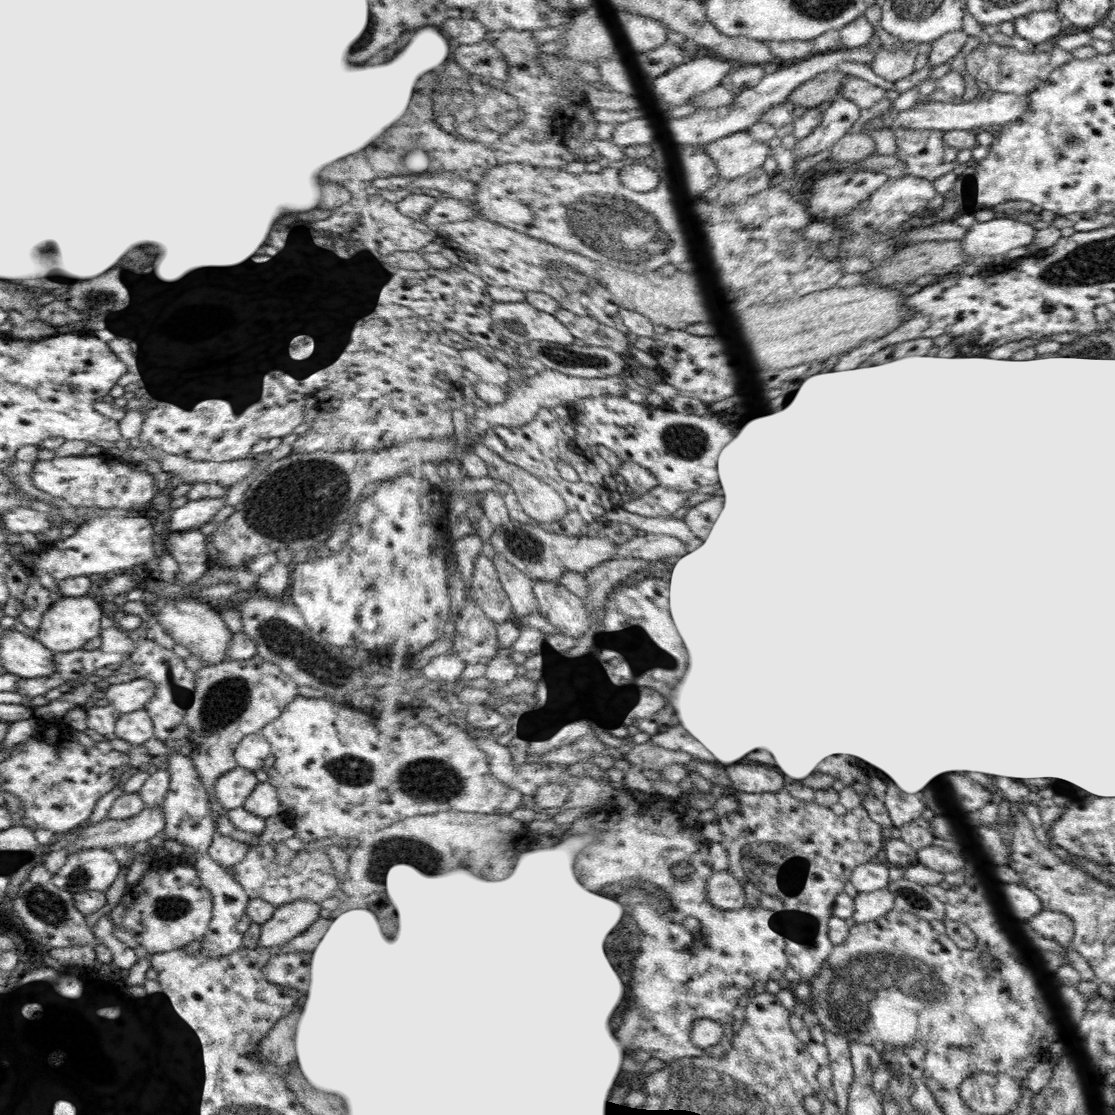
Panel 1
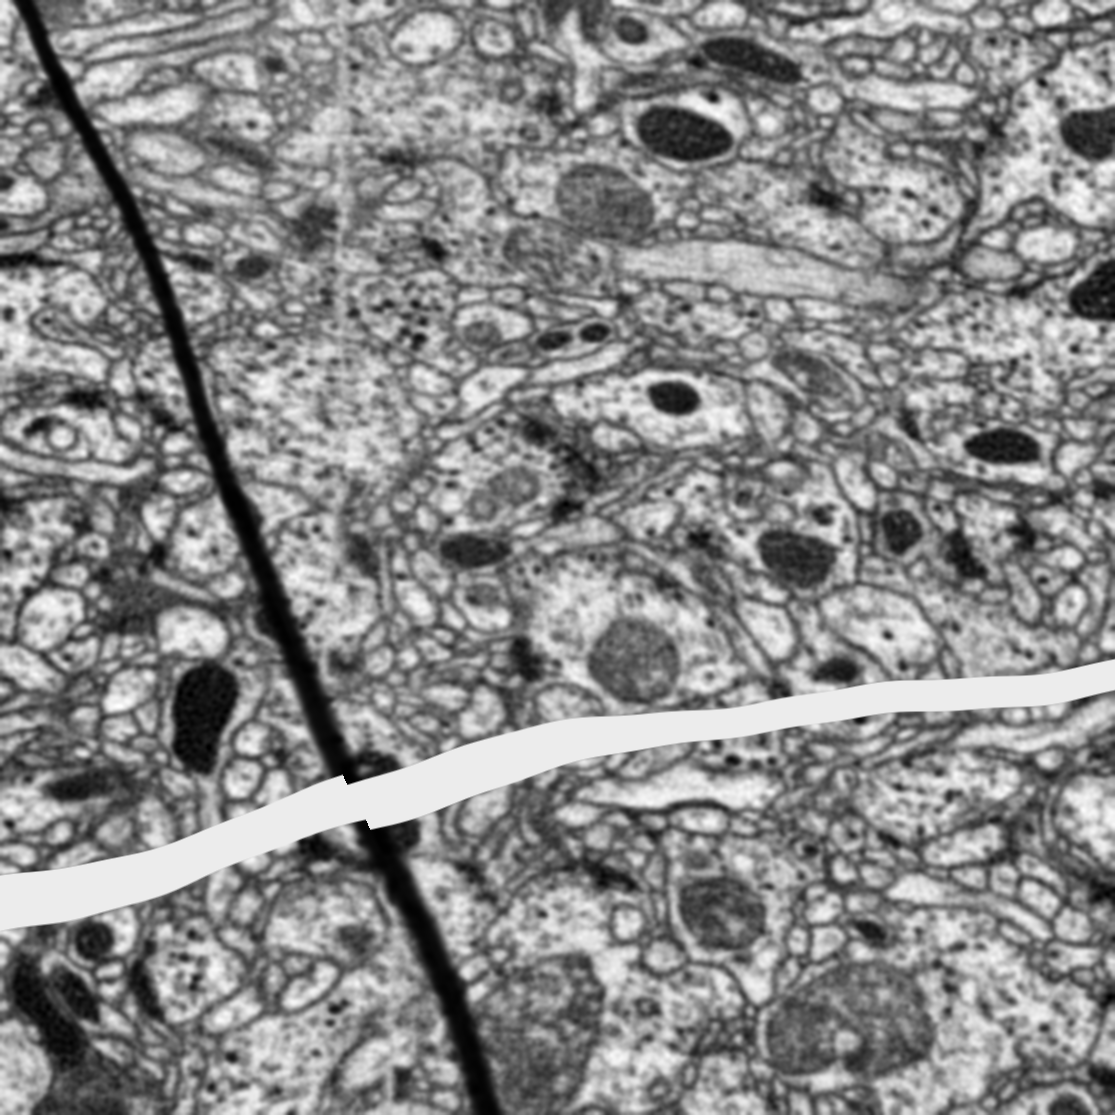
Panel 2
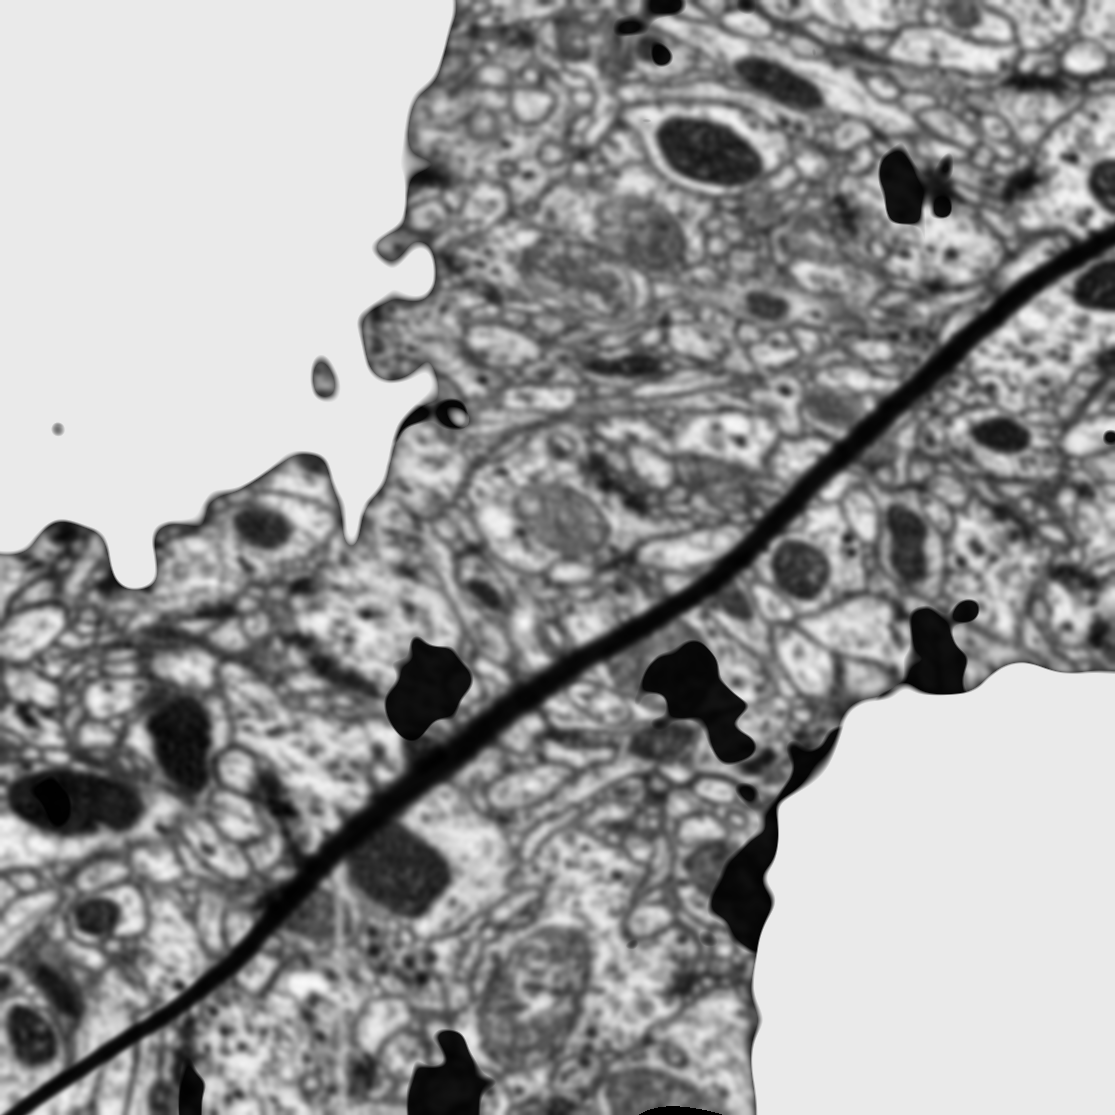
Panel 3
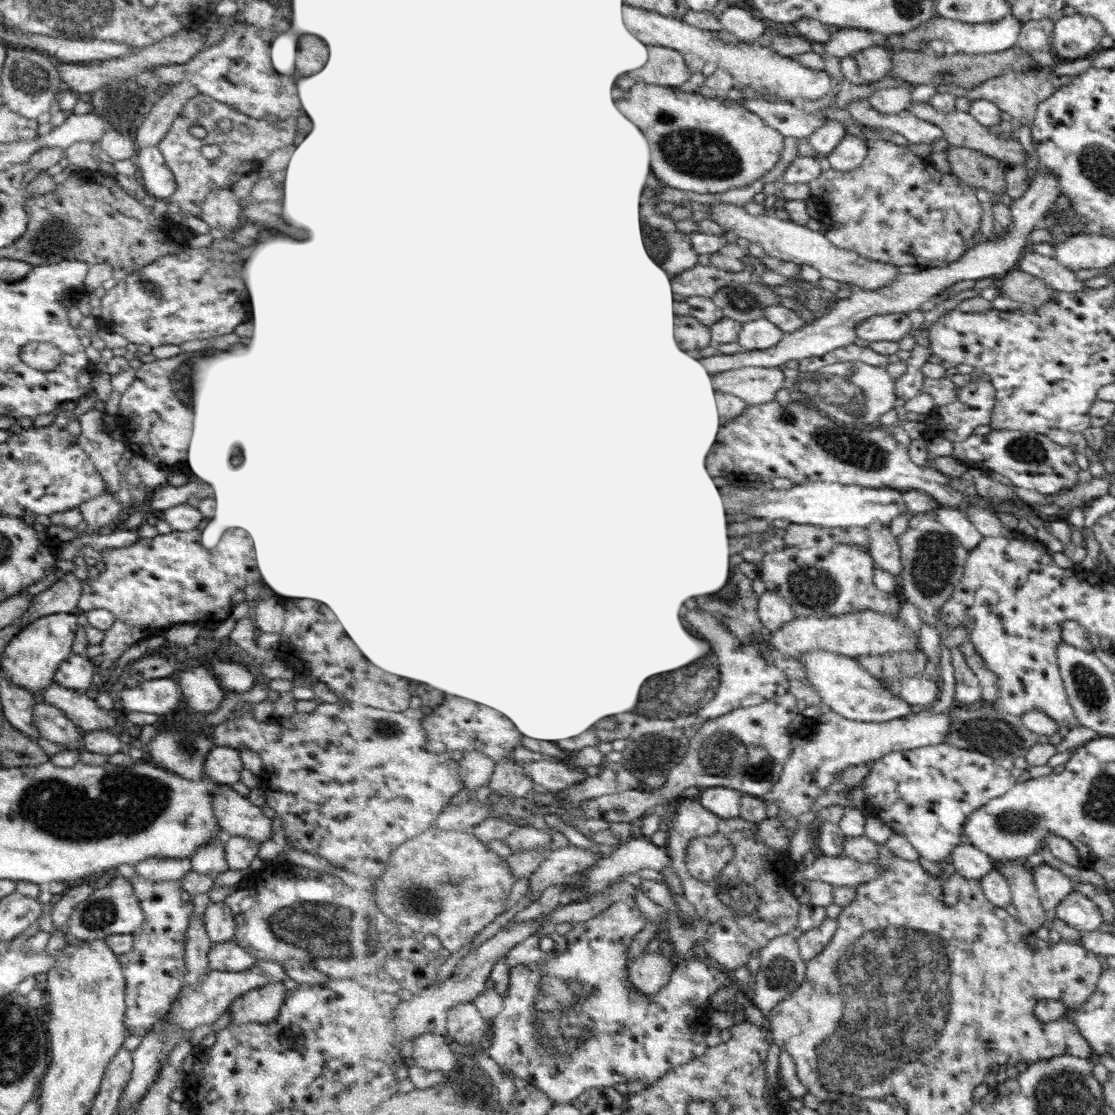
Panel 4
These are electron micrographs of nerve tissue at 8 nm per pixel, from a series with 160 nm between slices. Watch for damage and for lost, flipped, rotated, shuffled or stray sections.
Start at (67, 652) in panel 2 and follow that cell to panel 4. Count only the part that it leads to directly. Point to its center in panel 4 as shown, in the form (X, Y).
(75, 673)

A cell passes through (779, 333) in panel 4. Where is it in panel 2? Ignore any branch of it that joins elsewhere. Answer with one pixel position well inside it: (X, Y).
(698, 324)

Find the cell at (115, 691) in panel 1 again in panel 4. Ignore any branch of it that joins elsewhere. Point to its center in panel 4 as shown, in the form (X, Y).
(159, 696)

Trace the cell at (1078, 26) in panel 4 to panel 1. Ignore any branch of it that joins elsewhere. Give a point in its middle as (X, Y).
(1043, 27)

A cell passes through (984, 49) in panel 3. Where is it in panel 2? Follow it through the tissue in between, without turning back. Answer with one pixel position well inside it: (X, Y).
(892, 14)

